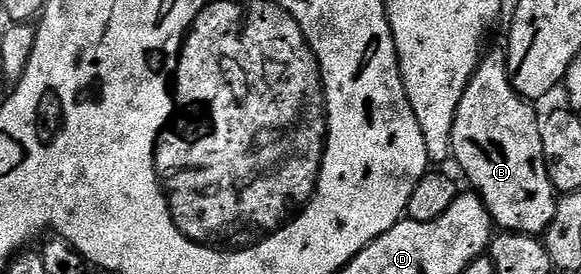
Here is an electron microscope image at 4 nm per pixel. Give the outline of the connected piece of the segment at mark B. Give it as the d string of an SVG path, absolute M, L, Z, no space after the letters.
M487 51L460 98L460 106L454 115L450 151L453 163L458 163L463 174L474 183L471 184L473 191L486 203L490 219L501 231L541 237L552 222L558 196L548 178L544 142L540 142L540 116L534 113L534 108L535 105L512 86L506 69L506 52Z

